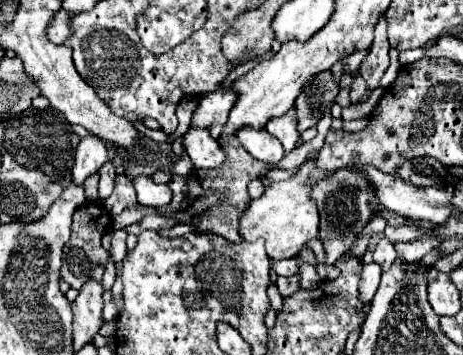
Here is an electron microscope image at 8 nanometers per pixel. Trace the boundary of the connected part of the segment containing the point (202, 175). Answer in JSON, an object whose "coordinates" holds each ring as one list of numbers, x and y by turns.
{"coordinates":[[231,134,229,138,225,138,225,142,221,142,221,148,227,154,227,162,225,166,217,168,217,170,193,170,185,180,187,180,187,196,183,200,183,204,177,212,173,214,165,214,169,218,173,218,179,224,191,224,197,228,197,232,211,232,211,234,219,234,229,242,243,242,243,238,239,236,237,230,237,220,239,214,243,212,243,208,249,204,249,194,247,194,247,184,251,180,255,180,259,176,259,172,263,168,267,168,269,164,257,162,255,158,251,158,247,154,247,150,237,142,237,136]]}

